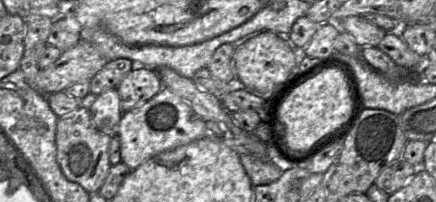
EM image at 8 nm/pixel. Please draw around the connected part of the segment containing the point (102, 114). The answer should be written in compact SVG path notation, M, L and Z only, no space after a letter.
M116 88L97 95L88 110L97 129L108 135L115 135L123 115L120 96Z

